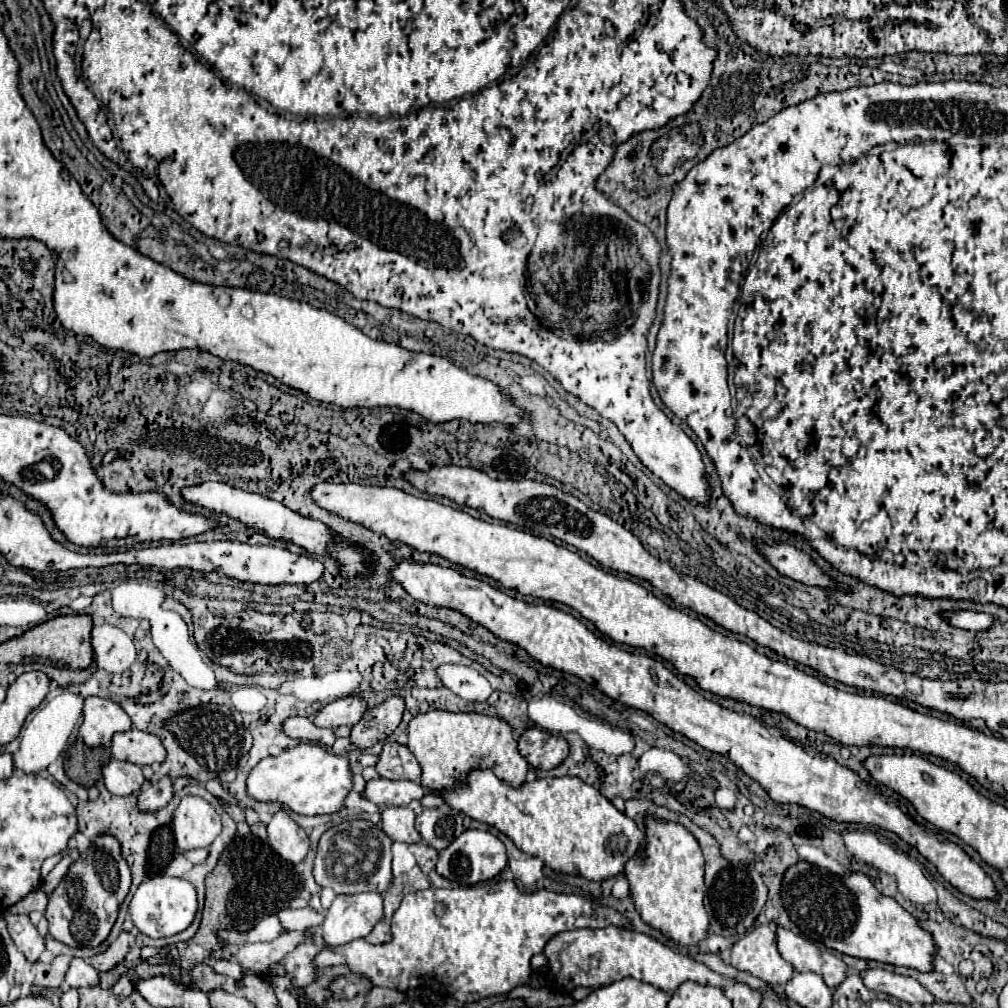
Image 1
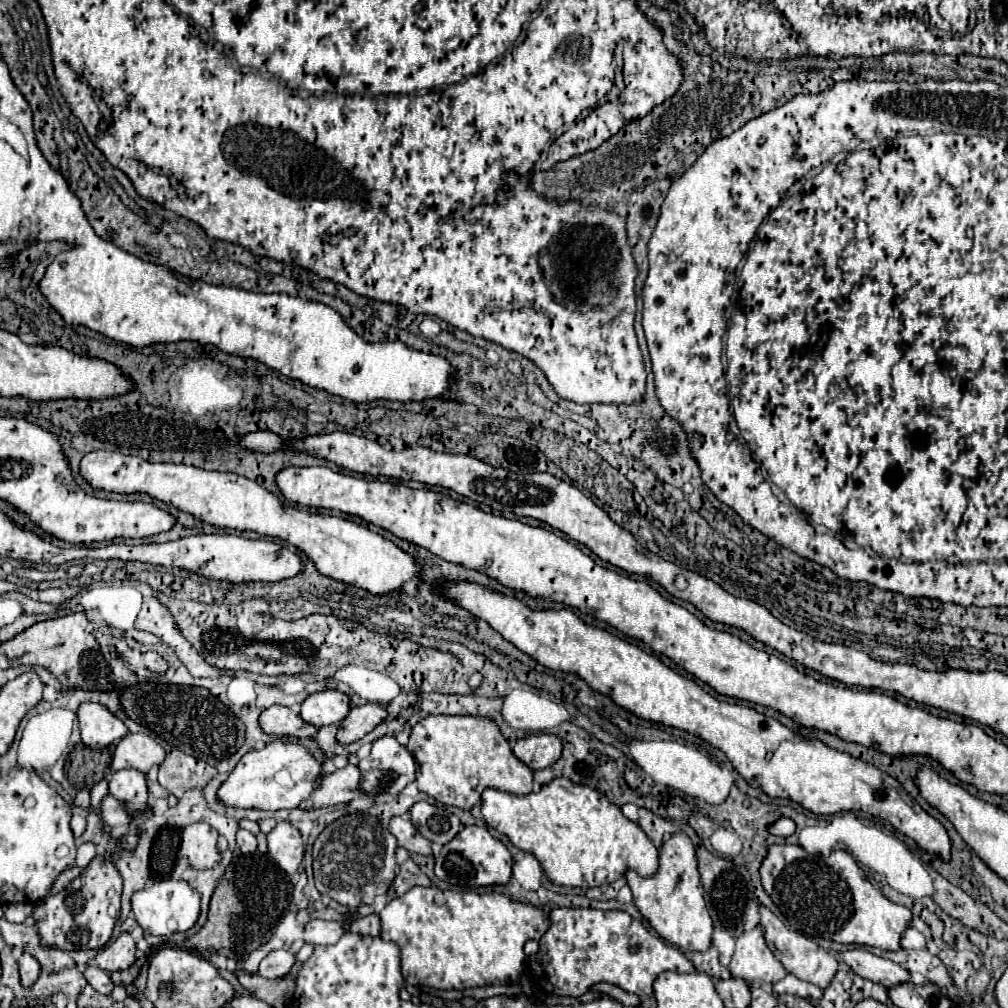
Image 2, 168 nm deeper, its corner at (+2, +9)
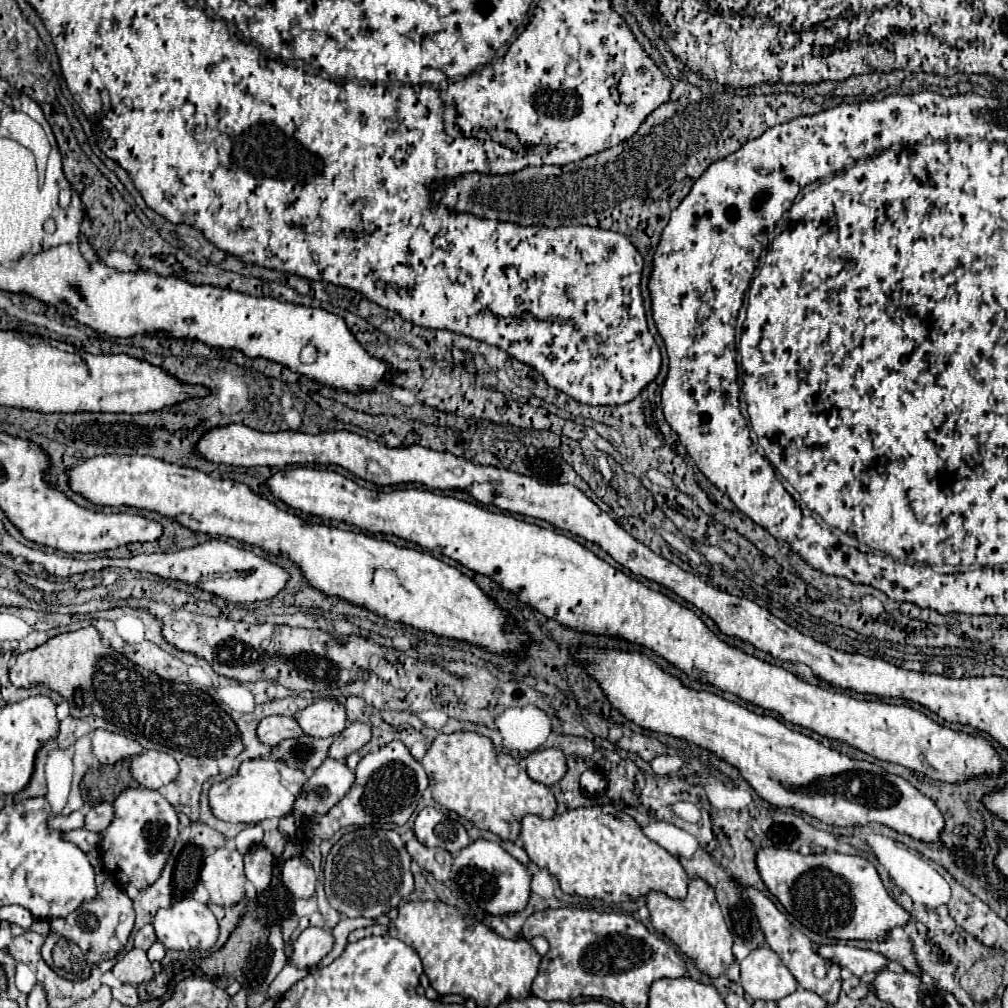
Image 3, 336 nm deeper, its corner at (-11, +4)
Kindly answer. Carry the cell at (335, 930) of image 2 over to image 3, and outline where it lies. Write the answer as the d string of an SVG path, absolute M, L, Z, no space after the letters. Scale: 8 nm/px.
M309 927L293 941L293 959L291 963L307 969L317 965L329 951L333 949L333 933L331 929Z

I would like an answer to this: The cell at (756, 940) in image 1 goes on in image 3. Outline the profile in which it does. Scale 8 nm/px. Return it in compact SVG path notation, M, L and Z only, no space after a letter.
M767 945L753 949L741 961L741 985L747 997L771 1001L779 1001L797 989L795 977Z

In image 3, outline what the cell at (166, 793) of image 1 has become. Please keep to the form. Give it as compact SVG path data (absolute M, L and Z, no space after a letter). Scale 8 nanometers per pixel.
M99 803L99 805L91 807L91 811L85 815L85 829L101 833L103 829L107 829L111 825L113 817L115 817L113 805L111 803Z

